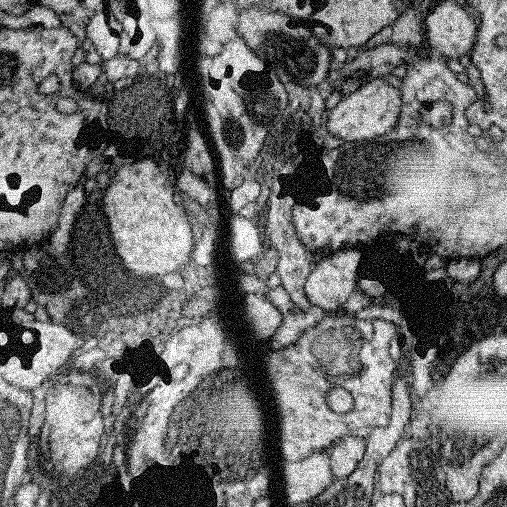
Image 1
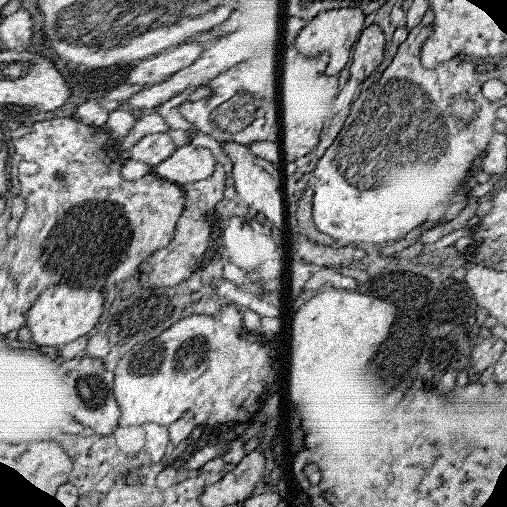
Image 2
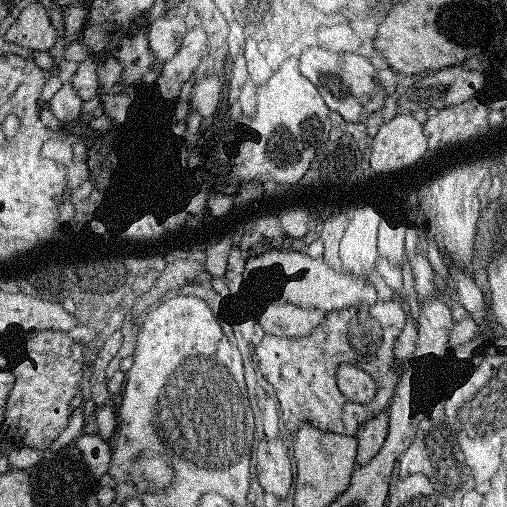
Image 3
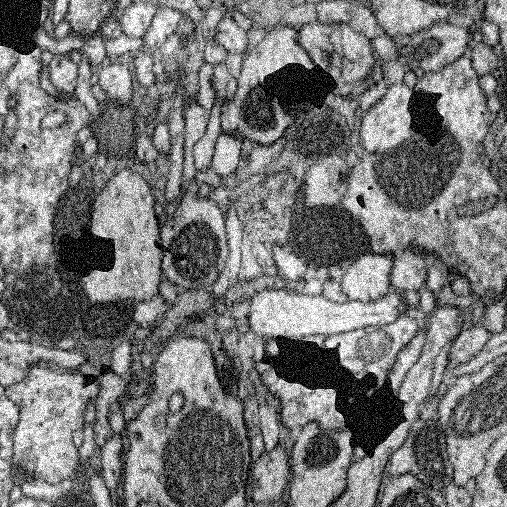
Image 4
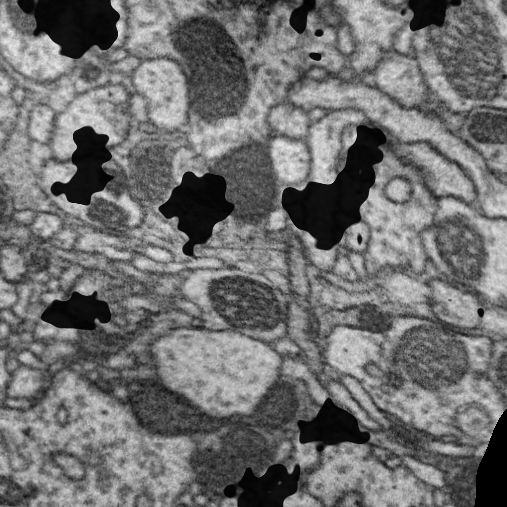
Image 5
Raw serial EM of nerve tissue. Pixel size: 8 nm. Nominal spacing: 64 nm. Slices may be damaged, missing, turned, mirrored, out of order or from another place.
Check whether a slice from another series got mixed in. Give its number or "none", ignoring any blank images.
none

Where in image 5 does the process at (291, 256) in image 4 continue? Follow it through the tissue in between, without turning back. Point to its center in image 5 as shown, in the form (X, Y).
(276, 220)

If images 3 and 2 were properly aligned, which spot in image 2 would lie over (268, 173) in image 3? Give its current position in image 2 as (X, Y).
(214, 344)

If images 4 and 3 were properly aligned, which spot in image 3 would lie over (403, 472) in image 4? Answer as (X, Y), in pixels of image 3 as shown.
(415, 472)

